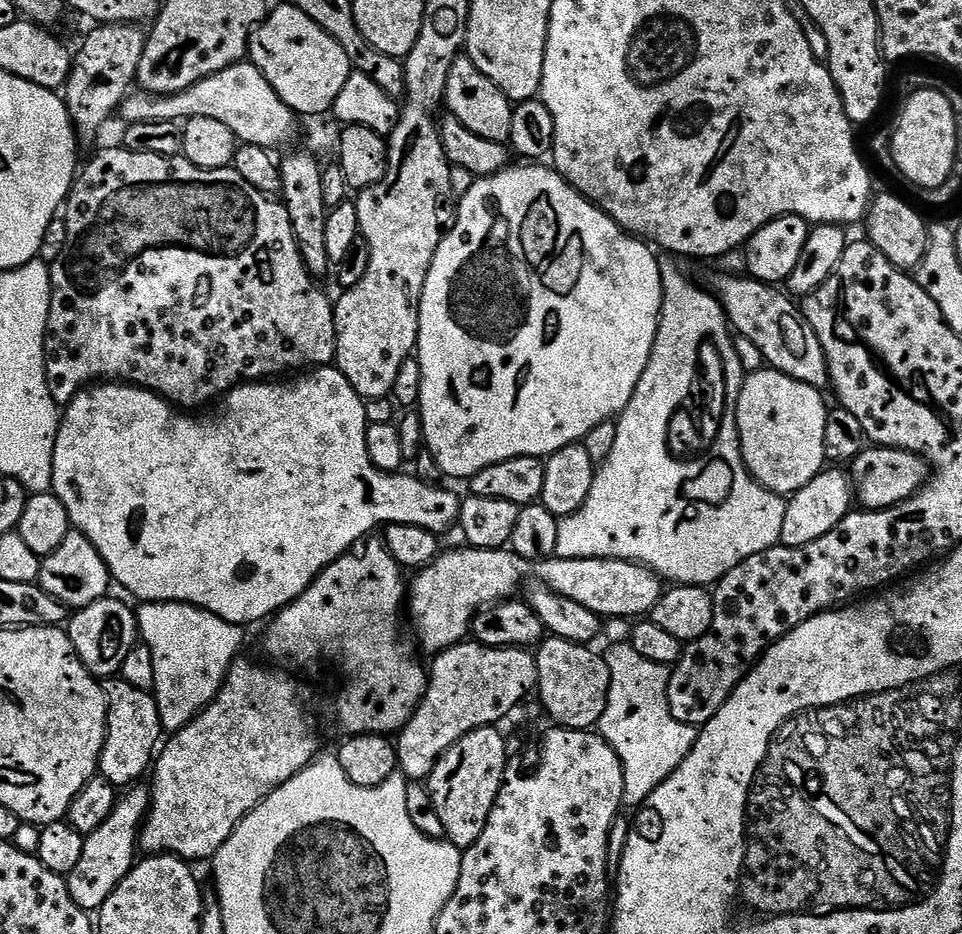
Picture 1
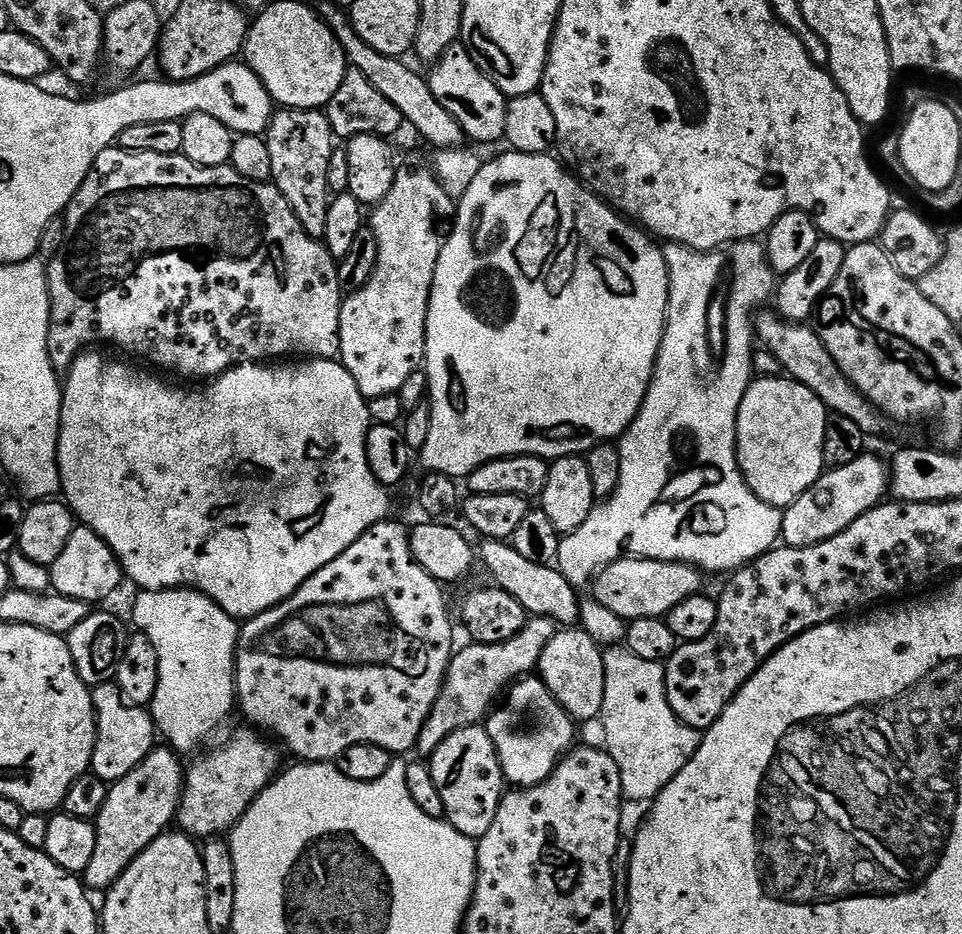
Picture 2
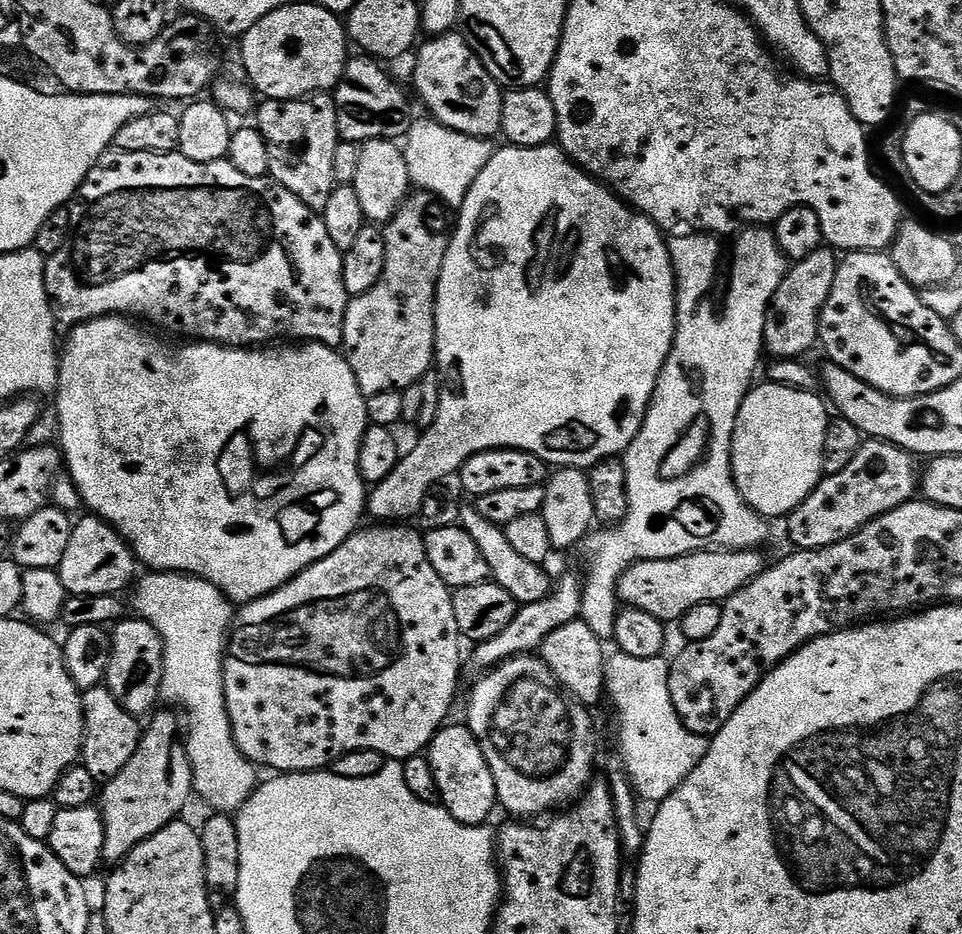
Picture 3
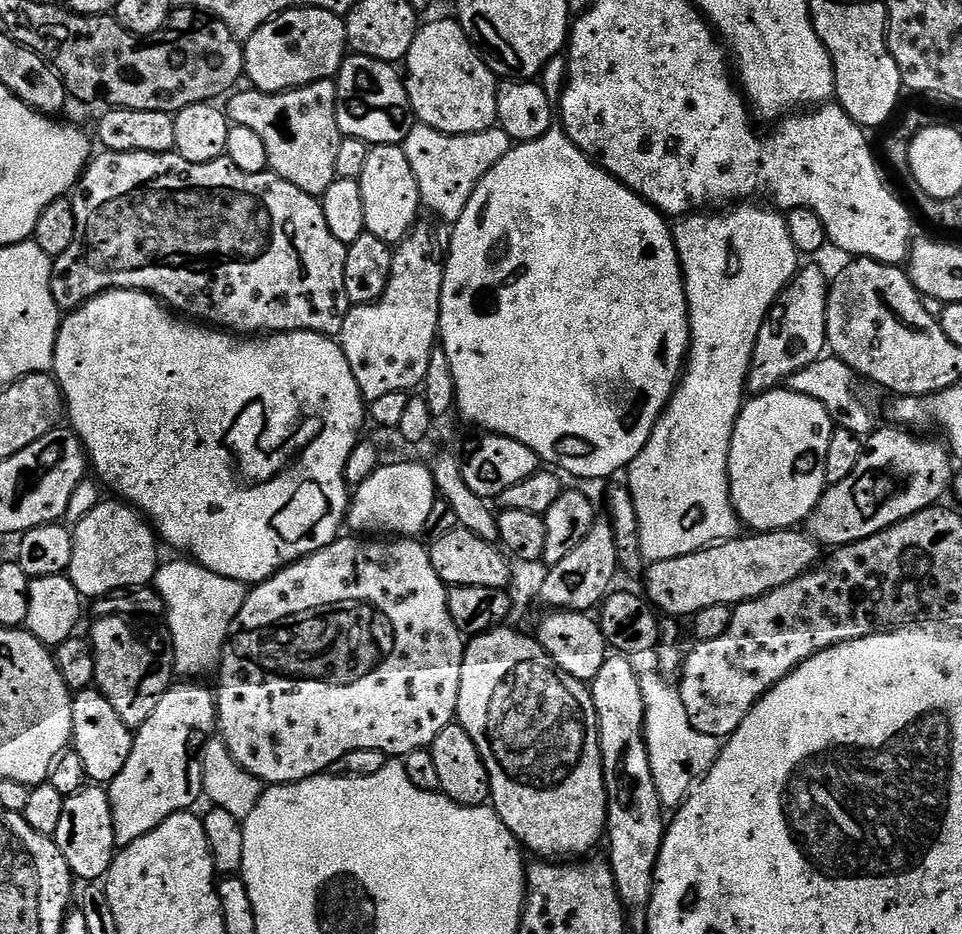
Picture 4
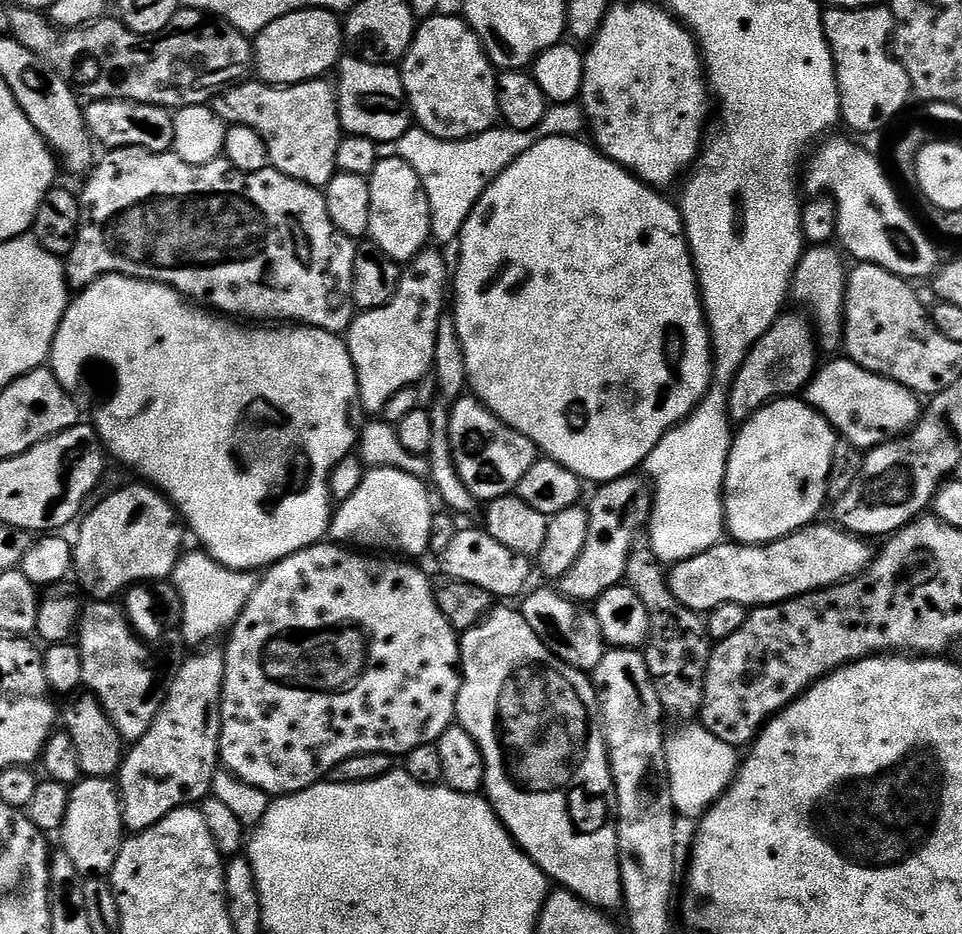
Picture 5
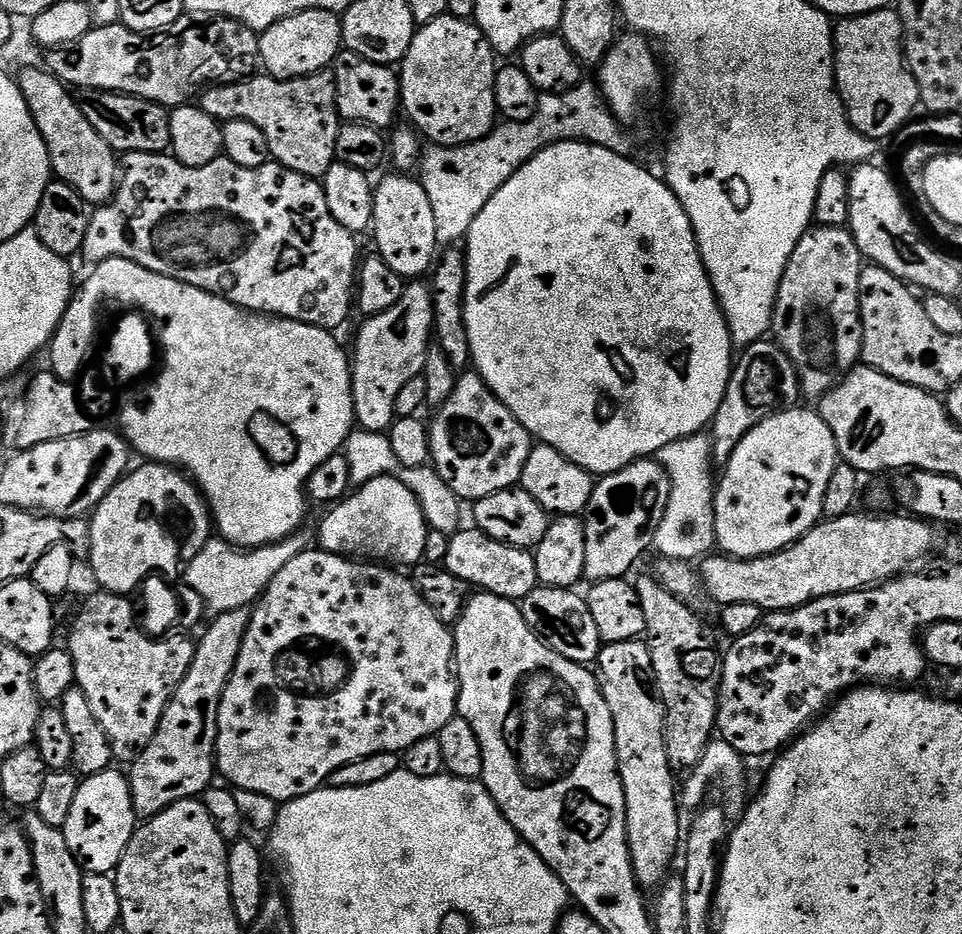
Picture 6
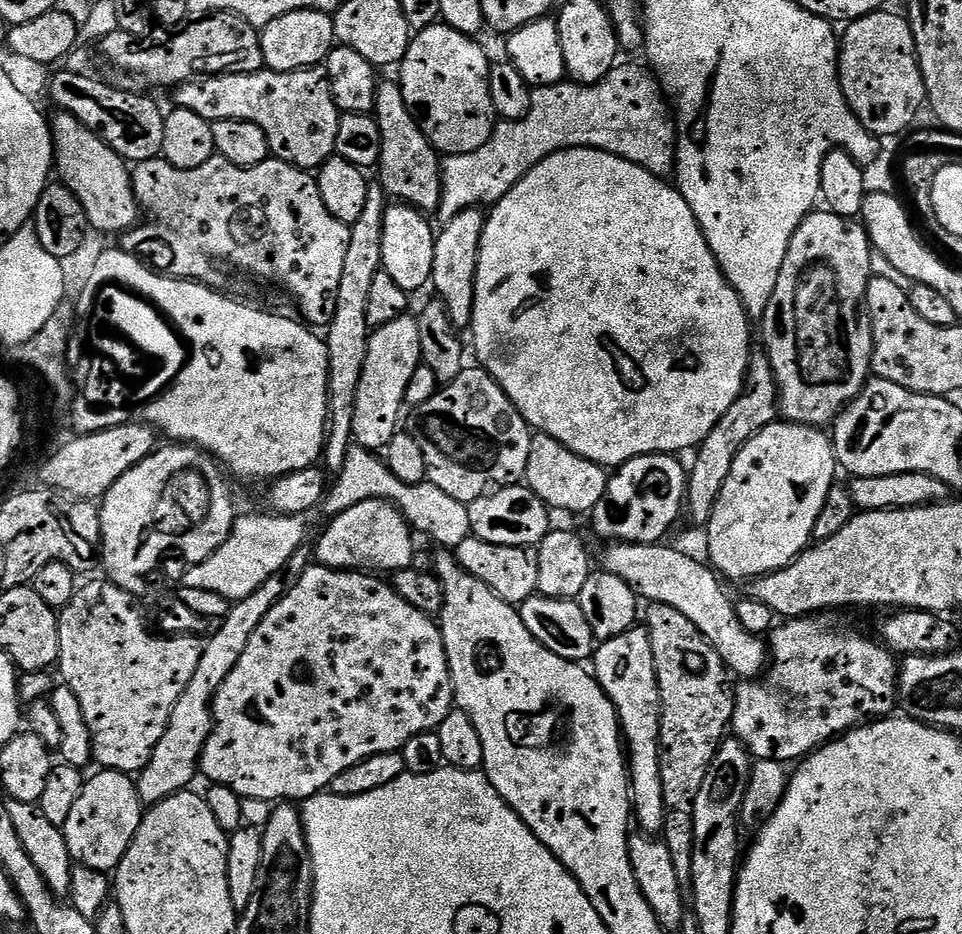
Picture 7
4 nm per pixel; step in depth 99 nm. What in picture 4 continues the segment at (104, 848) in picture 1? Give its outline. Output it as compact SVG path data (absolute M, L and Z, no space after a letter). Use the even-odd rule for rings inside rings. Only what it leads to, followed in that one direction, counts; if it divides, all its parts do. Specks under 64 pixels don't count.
M176 682L162 694L158 706L154 706L154 714L146 718L141 728L135 729L132 737L132 753L126 758L126 766L122 766L122 774L107 785L108 801L112 807L114 818L114 838L117 849L130 846L130 842L138 842L150 830L162 826L166 818L179 812L195 809L196 803L202 800L204 790L204 762L202 753L205 744L217 731L216 694L210 687L203 688L200 682Z

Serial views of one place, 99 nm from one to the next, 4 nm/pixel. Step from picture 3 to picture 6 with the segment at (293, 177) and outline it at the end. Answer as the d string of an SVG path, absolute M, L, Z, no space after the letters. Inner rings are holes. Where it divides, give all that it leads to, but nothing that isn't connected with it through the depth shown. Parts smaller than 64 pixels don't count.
M331 71L296 80L276 80L267 74L257 74L235 82L221 82L204 89L198 107L221 122L254 122L266 134L272 160L283 168L323 178L330 166L337 163L336 143L342 121L336 108L336 81Z

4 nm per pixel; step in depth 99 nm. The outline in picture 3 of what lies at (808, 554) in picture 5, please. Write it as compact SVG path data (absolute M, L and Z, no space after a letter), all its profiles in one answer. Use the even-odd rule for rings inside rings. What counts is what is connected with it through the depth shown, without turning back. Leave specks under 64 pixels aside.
M705 550L690 552L686 556L675 556L665 560L640 560L631 564L620 576L616 584L616 595L621 605L646 610L646 614L654 614L654 618L665 622L679 622L686 610L694 610L694 606L702 606L702 602L715 604L729 600L742 586L746 586L766 567L763 551L760 550Z

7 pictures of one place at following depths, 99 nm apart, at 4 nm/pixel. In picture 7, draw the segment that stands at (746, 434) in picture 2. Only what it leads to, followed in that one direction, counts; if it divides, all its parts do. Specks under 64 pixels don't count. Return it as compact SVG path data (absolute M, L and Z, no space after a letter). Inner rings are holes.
M777 422L763 428L742 446L738 458L734 458L730 478L726 478L714 514L708 519L707 559L711 567L721 577L748 582L791 564L813 539L814 522L818 522L818 514L822 514L822 502L826 502L826 494L830 494L837 479L836 472L836 449L827 431L791 422Z

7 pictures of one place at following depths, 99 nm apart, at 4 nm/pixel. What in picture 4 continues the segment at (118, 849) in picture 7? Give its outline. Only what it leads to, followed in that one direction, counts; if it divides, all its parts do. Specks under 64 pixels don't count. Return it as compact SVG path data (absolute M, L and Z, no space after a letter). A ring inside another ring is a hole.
M86 786L78 794L67 797L62 806L62 819L58 822L54 839L77 881L96 882L107 877L112 858L118 851L114 838L112 807L107 791L100 786Z

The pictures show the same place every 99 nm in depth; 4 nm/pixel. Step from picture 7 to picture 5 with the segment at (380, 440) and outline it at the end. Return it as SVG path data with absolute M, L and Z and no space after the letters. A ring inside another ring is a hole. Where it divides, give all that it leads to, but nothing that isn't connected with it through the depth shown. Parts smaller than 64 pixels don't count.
M429 246L415 256L414 259L403 265L400 281L391 302L369 312L360 312L348 328L346 343L358 378L359 407L372 412L368 414L383 413L386 402L390 402L390 398L394 398L394 394L398 394L398 390L419 385L419 380L424 375L429 375L432 372L434 338L438 334L440 318L445 311L444 287L447 284L449 287L450 284L450 264L444 261L442 253L435 252L435 250L440 251Z

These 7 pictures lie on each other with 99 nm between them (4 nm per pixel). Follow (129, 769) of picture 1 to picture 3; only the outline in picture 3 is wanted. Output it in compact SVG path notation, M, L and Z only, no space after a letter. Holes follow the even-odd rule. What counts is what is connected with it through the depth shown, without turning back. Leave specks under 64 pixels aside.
M93 686L83 693L84 701L84 747L82 749L82 766L94 774L98 782L107 782L114 779L134 758L140 745L142 724L137 717L130 715L110 694L106 686Z

